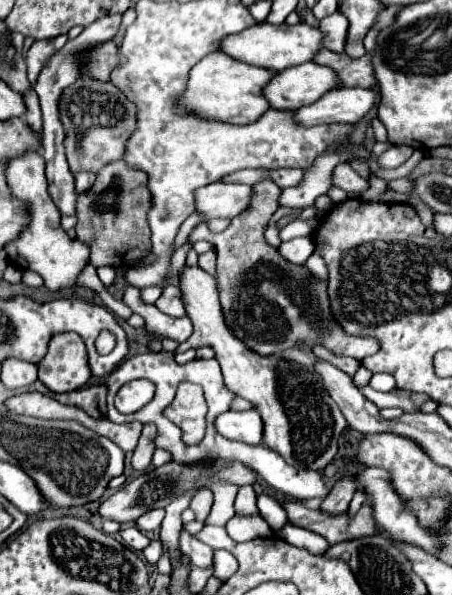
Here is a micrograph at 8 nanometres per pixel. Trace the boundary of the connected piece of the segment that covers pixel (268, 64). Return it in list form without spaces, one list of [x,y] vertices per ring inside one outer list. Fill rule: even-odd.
[[[261,22],[261,24],[255,24],[235,36],[229,36],[227,40],[223,40],[221,52],[229,54],[233,58],[239,58],[241,62],[249,62],[255,66],[263,66],[263,68],[281,72],[285,68],[311,62],[313,56],[321,50],[321,42],[323,42],[323,32],[305,22],[299,22],[295,26],[289,26],[289,24],[273,26],[269,22]]]

